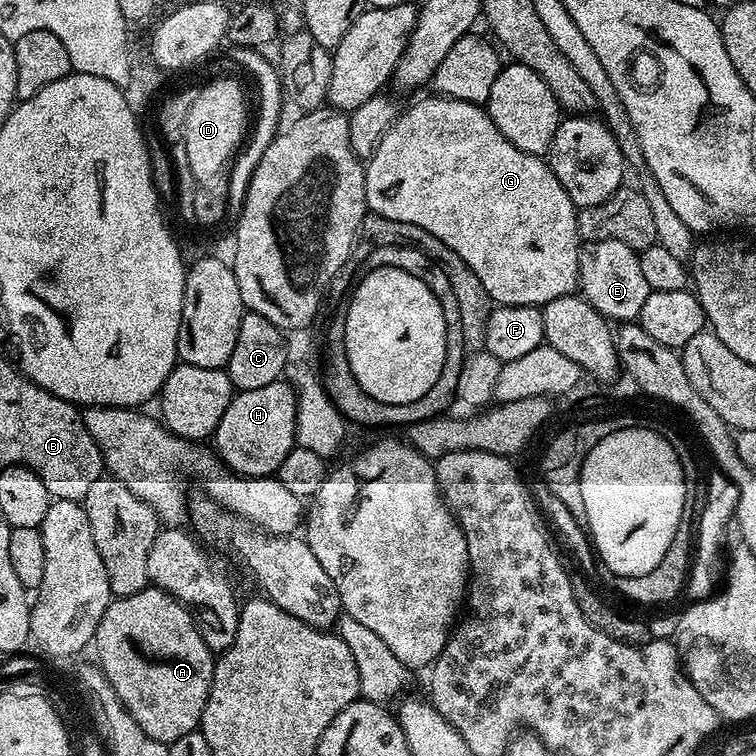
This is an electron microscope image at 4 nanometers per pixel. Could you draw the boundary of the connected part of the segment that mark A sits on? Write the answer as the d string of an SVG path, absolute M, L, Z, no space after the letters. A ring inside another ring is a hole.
M149 586L138 590L138 594L113 598L106 606L106 614L102 614L102 622L98 622L95 648L95 659L110 686L114 686L114 694L118 694L122 706L126 706L134 722L138 722L150 738L169 745L182 738L182 734L199 729L212 685L214 653L206 646L192 613L174 597Z

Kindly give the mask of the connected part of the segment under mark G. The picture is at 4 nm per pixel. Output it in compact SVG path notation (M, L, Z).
M431 95L425 100L418 101L417 104L410 105L405 112L403 109L397 115L395 124L390 126L390 130L386 130L382 142L378 142L378 150L374 150L372 157L367 160L364 177L368 210L382 214L382 218L394 218L394 222L414 222L414 226L422 226L422 230L430 230L430 234L434 234L438 242L446 242L446 246L450 246L450 250L454 250L454 254L458 254L458 258L462 258L462 262L466 262L466 266L470 266L470 270L478 274L482 286L486 286L486 294L490 294L490 298L497 305L543 306L554 302L554 298L573 295L580 282L582 241L576 225L578 209L566 194L562 182L558 182L551 167L541 157L531 156L518 150L518 146L514 146L514 142L510 142L502 134L502 130L498 130L498 126L494 126L494 122L481 105L462 102L449 96Z

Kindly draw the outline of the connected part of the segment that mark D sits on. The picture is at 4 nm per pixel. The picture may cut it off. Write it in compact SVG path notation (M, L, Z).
M212 80L204 89L199 89L196 92L194 106L190 106L190 114L186 114L186 126L184 127L186 158L190 158L190 170L194 174L196 181L211 181L229 167L230 161L237 155L238 149L245 139L244 123L247 122L248 124L249 120L250 112L248 116L248 104L244 101L244 88L238 81Z

